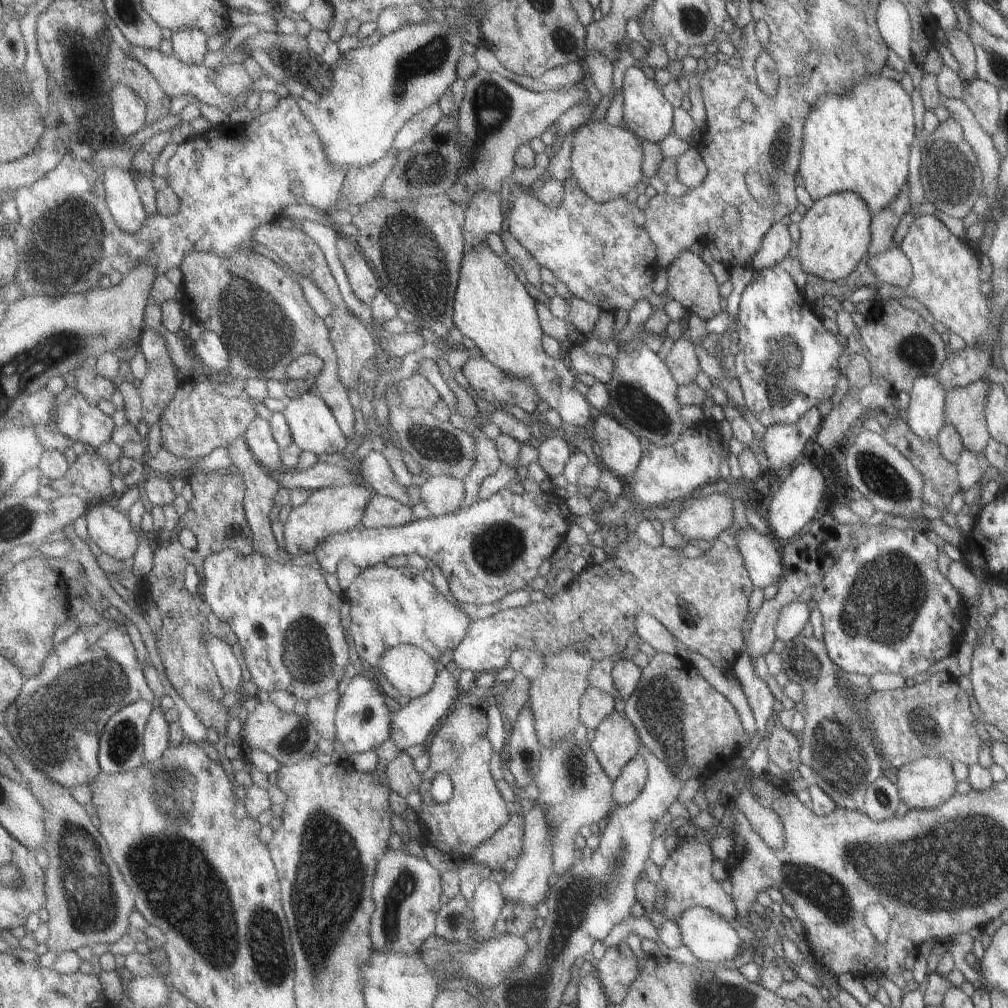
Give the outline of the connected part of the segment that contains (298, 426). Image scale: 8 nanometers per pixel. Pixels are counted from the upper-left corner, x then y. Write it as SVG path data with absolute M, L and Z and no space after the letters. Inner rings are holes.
M309 390L306 393L297 397L289 398L286 401L285 410L282 414L287 418L289 427L292 432L293 442L301 448L301 451L312 451L318 454L337 454L342 453L347 444L353 439L357 439L360 444L366 444L365 441L370 441L370 436L367 431L361 437L356 436L353 432L353 436L345 436L343 428L340 426L340 422L336 420L336 414L325 403L325 400L317 395L313 390Z

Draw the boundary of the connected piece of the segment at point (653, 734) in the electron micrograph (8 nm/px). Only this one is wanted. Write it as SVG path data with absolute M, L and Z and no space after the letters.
M655 651L644 668L637 691L626 700L625 714L639 731L640 738L647 748L663 760L675 776L683 782L695 778L701 782L714 776L720 777L735 757L747 752L751 737L745 732L739 712L733 702L717 692L689 662L685 655L673 655Z

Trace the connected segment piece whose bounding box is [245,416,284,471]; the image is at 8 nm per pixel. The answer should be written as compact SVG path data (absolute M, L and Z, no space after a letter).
M261 416L253 418L253 424L249 426L245 436L256 460L263 462L263 465L271 471L279 470L281 466L284 466L281 462L281 447L275 441L269 421L267 422Z

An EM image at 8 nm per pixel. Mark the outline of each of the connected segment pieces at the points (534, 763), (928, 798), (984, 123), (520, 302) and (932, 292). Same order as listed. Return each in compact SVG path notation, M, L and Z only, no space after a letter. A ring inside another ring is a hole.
M531 702L519 712L517 720L511 724L510 759L507 766L514 777L516 787L525 788L535 783L535 776L539 772L539 760L541 760Z
M923 756L912 762L903 764L897 769L895 780L899 801L904 802L907 809L931 809L939 806L955 795L956 780L952 772L952 764L943 758Z
M972 79L965 82L960 100L971 112L977 125L987 134L995 132L999 120L997 102L998 90L983 80Z
M487 245L467 250L461 266L461 277L454 303L455 328L473 340L491 364L509 376L517 376L535 384L539 400L556 410L569 426L586 428L596 412L579 386L577 374L566 360L549 356L543 350L543 328L537 314L537 302L525 284L513 272L508 257L497 256Z
M917 216L905 232L897 249L907 258L911 268L911 280L905 286L883 285L876 289L876 300L896 299L903 297L915 299L931 314L939 330L953 333L965 346L989 344L989 350L997 338L1000 322L993 322L989 314L989 296L984 290L981 270L984 263L973 248L953 234L935 216ZM993 326L997 332L993 334Z

